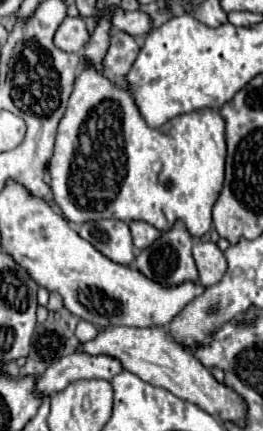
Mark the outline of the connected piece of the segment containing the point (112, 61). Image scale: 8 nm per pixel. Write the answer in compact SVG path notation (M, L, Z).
M115 32L111 38L107 56L103 60L103 76L121 88L129 88L129 82L125 76L131 70L139 50L141 48L133 36L125 32Z

